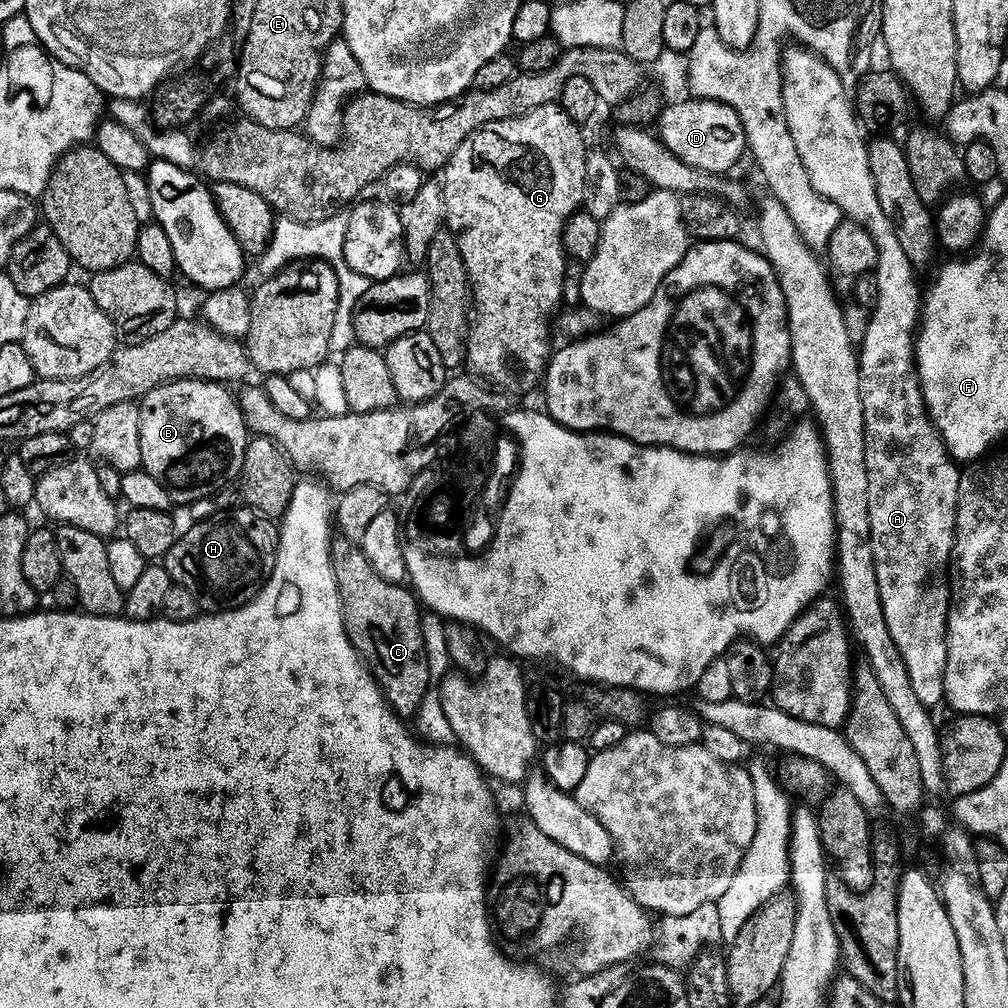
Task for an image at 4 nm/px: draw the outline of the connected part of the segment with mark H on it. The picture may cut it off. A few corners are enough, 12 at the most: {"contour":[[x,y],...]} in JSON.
{"contour":[[234,521],[193,523],[162,560],[208,614],[266,583]]}

